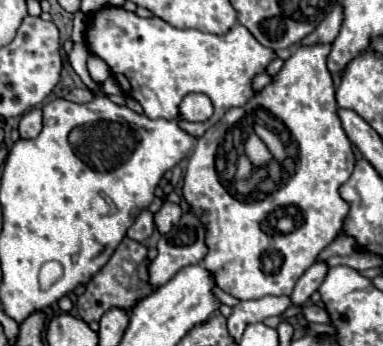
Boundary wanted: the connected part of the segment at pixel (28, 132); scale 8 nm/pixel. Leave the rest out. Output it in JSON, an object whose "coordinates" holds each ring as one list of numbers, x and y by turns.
{"coordinates":[[34,108,20,118,20,138,36,138,42,130,42,110]]}

